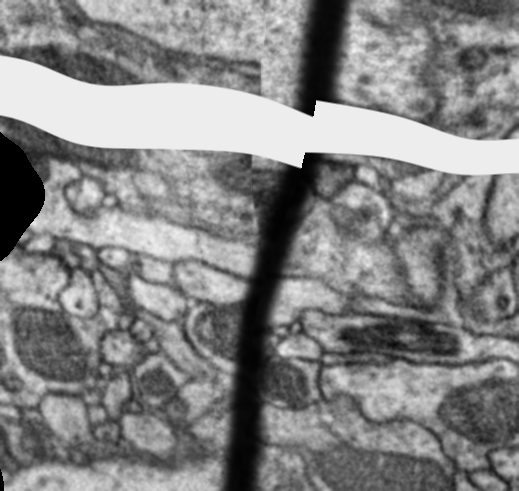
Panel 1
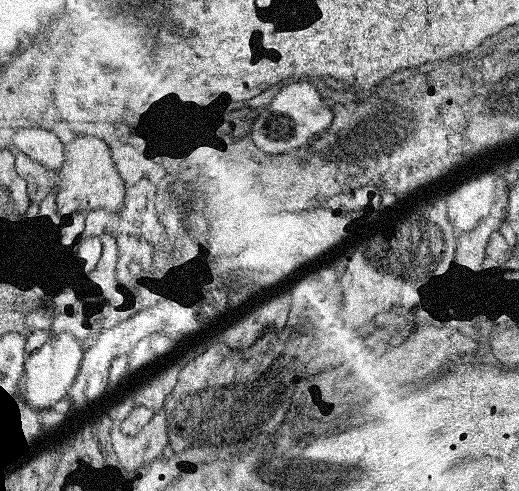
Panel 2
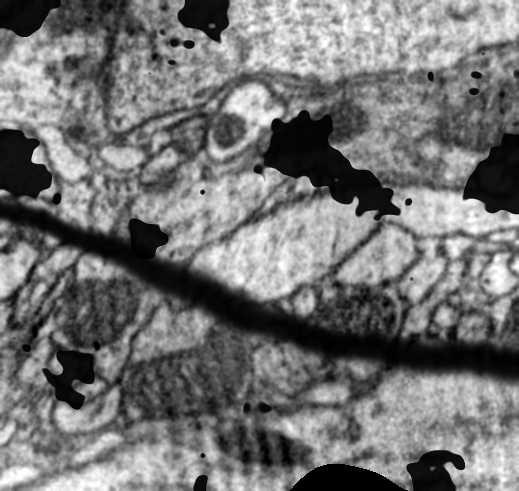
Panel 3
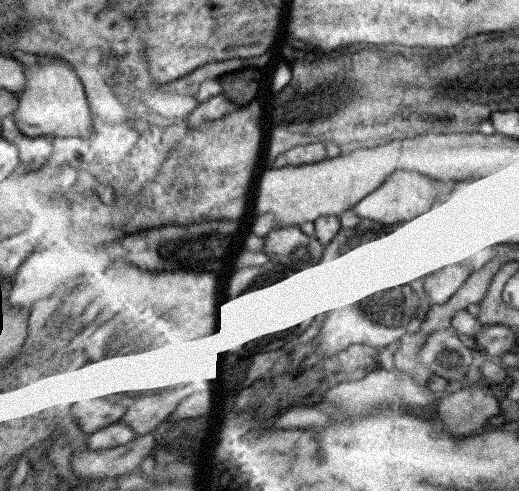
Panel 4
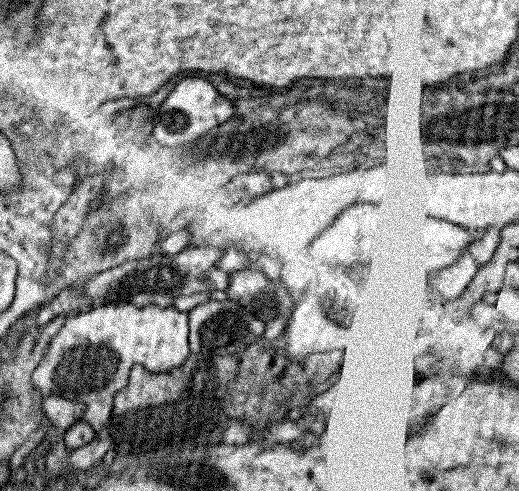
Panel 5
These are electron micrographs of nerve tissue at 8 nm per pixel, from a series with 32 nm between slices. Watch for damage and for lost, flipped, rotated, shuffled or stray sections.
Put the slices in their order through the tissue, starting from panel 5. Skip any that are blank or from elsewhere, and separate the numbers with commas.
5, 4, 3, 2, 1

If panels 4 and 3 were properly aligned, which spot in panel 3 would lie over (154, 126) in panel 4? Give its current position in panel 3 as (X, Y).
(110, 182)

